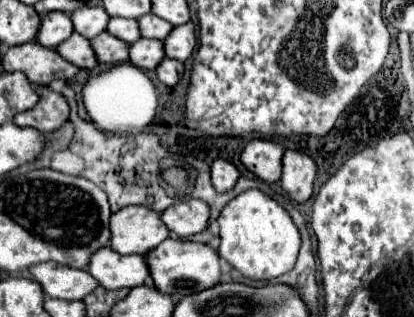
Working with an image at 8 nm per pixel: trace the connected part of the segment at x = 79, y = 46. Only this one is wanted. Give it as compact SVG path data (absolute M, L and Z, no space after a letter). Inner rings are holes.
M72 33L66 41L62 41L56 51L72 65L80 67L80 69L94 69L96 57L92 57L92 47L88 47L88 39L84 39L82 35Z

